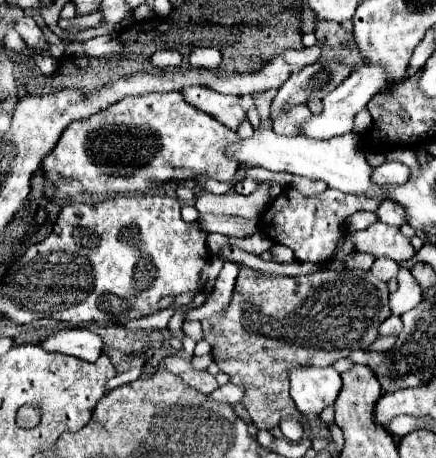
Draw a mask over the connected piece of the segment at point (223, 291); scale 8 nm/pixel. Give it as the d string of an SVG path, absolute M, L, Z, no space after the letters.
M227 261L223 265L217 281L215 281L215 287L213 287L209 299L201 307L185 311L183 319L185 321L205 321L205 319L211 319L211 317L223 313L229 307L229 303L231 303L231 295L233 295L237 273L239 273L239 267L233 265L231 261Z

